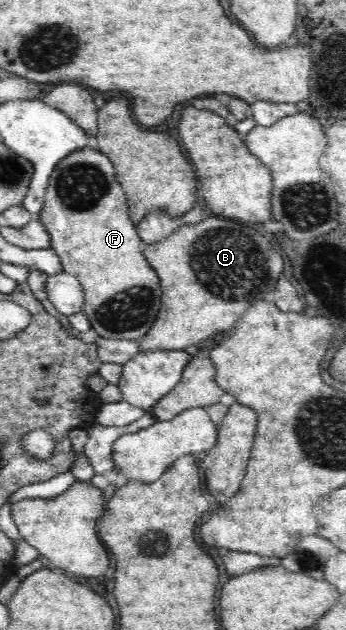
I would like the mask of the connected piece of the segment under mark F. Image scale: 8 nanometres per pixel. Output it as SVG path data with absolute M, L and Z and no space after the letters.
M95 145L83 147L82 150L73 151L66 155L53 168L51 177L47 185L45 197L41 211L37 215L41 225L50 237L50 249L59 257L62 265L62 271L74 275L80 282L84 291L84 306L82 311L87 315L90 327L93 328L100 337L105 339L139 339L145 335L149 328L153 325L157 313L159 313L159 301L161 301L161 289L159 289L159 279L157 273L149 267L149 263L145 263L144 246L141 238L138 236L136 225L131 221L129 213L129 204L125 190L121 183L117 180L116 171L111 160L103 153L97 151Z

